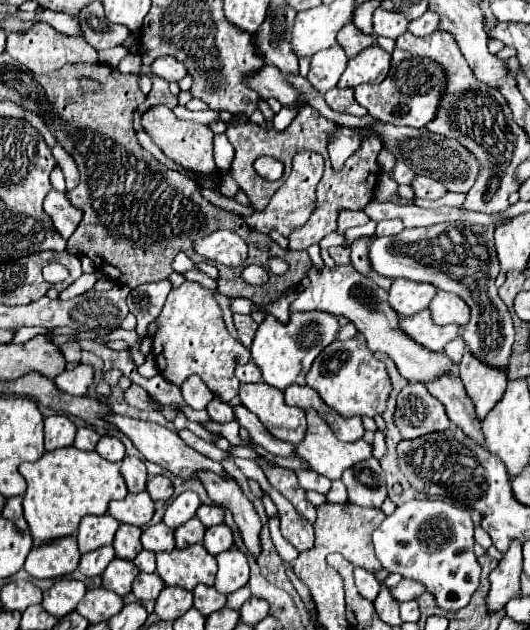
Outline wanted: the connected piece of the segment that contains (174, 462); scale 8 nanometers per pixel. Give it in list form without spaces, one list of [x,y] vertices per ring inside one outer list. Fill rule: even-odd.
[[[107,412],[103,416],[103,420],[107,420],[109,424],[113,424],[119,432],[123,432],[131,442],[133,446],[143,454],[145,460],[153,462],[153,464],[159,464],[161,468],[173,472],[175,476],[181,476],[181,478],[189,478],[189,474],[199,474],[201,470],[213,470],[215,474],[223,474],[227,476],[227,472],[223,470],[223,466],[219,462],[213,462],[211,458],[199,454],[197,450],[189,448],[175,430],[171,428],[165,428],[165,426],[159,426],[155,422],[145,422],[145,420],[137,420],[137,418],[129,418],[129,416],[119,416],[119,414],[113,414],[113,412]]]

